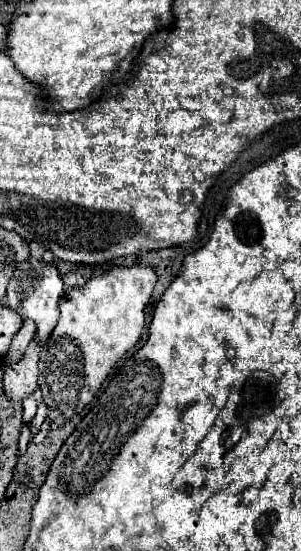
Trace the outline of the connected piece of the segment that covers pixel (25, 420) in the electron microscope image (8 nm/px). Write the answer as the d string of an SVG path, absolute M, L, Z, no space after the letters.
M32 393L26 403L24 403L24 417L22 417L22 425L30 425L34 415L36 415L36 407L38 407L38 397Z

